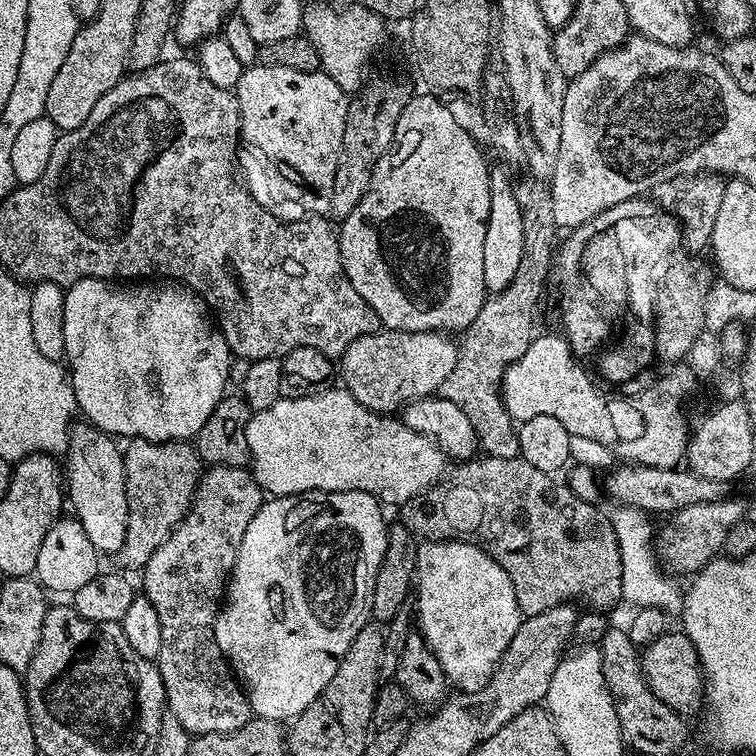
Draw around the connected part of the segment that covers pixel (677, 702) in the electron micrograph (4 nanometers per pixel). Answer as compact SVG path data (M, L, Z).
M667 630L654 638L643 649L640 665L650 690L654 690L654 694L662 698L670 710L679 712L685 718L692 718L696 711L699 713L705 707L704 672L700 668L698 650L682 630Z

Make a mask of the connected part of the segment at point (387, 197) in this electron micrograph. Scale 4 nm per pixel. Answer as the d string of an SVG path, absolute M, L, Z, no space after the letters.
M431 94L425 96L413 95L402 110L398 118L397 128L394 130L393 142L389 149L382 154L382 158L374 166L373 177L370 178L369 188L361 200L350 211L338 228L342 266L346 270L346 278L350 278L350 286L366 298L370 310L378 314L381 325L394 332L442 332L445 334L460 334L468 328L478 312L482 309L486 299L486 289L482 278L482 254L486 243L486 224L490 218L490 163L484 157L480 144L460 125L460 120L447 108L441 97Z

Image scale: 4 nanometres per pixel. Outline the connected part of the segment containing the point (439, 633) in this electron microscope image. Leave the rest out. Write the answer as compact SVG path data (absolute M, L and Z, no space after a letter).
M464 540L417 543L414 612L428 649L438 658L445 677L451 683L453 680L461 693L486 686L496 665L503 660L506 646L518 634L522 619L506 570L479 546Z

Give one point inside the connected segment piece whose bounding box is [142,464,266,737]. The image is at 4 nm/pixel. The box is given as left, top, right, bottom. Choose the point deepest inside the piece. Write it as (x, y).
(185, 580)

